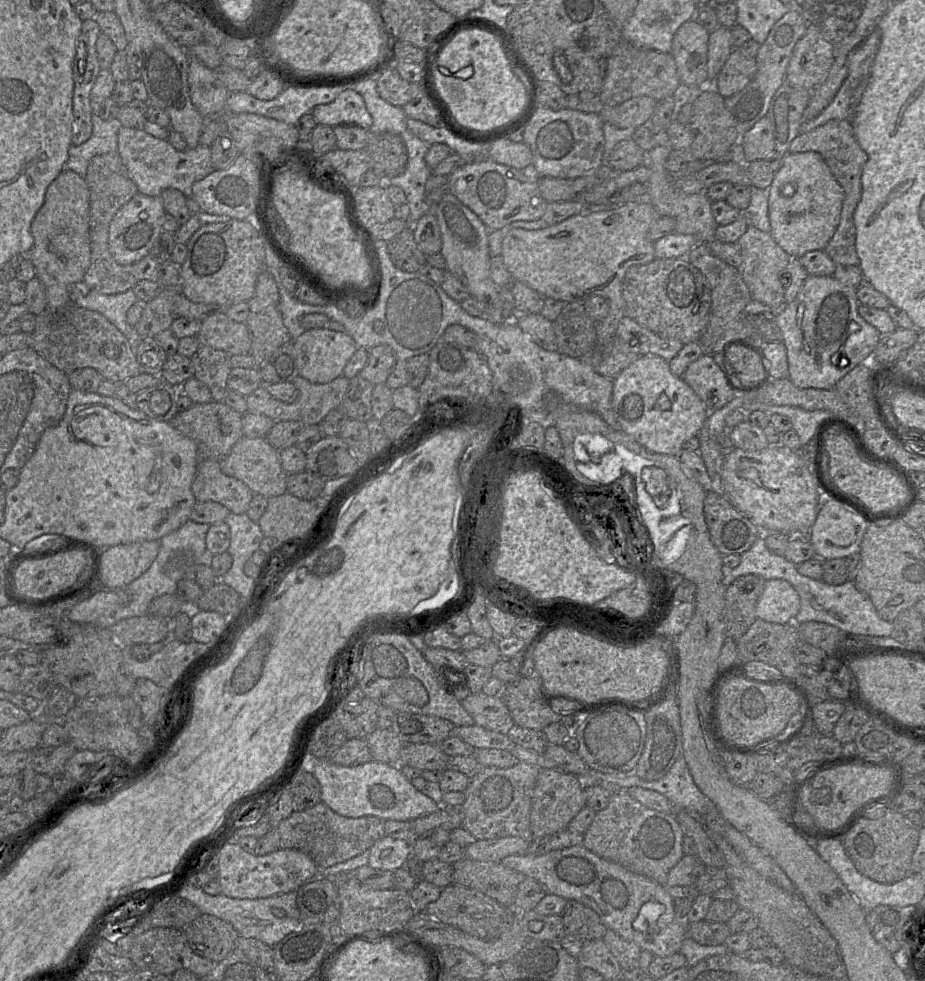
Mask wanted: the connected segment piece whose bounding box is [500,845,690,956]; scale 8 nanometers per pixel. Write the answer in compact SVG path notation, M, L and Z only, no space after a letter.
M583 845L553 850L542 855L510 855L503 858L500 863L521 873L525 878L535 879L546 889L547 894L560 896L567 901L578 901L591 908L599 915L607 929L635 943L641 950L647 950L654 956L668 956L680 952L690 923L682 923L676 917L674 899L667 893L666 887L618 863L597 856Z

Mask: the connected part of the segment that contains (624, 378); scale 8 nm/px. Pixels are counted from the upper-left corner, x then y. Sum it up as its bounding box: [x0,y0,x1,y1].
[611,354,710,457]

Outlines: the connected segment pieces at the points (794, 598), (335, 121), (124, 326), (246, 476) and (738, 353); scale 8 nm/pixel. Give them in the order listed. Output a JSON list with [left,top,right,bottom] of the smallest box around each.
[[755,579,800,623],[311,89,372,130],[75,289,143,355],[219,436,288,498],[727,342,765,387]]

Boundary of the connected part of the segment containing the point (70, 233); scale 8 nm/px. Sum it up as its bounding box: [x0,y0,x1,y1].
[28,168,90,312]

